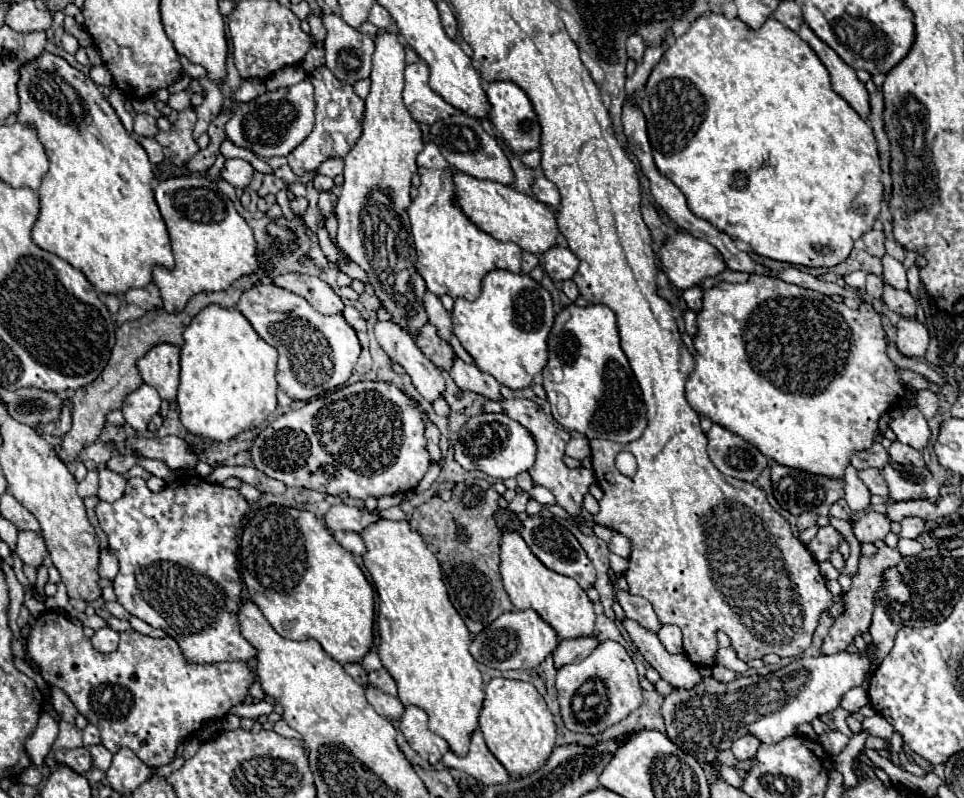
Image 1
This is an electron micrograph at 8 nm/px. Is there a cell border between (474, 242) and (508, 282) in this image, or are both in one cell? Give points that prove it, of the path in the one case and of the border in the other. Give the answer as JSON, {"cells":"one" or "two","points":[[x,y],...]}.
{"cells":"two","points":[[455,299],[477,300],[481,295],[483,278],[491,270],[503,269],[515,274],[522,271]]}

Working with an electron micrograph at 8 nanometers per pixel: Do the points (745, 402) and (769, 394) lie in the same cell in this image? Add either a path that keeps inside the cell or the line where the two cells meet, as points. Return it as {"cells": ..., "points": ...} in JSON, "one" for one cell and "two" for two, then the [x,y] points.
{"cells":"one","points":[[756,390]]}

